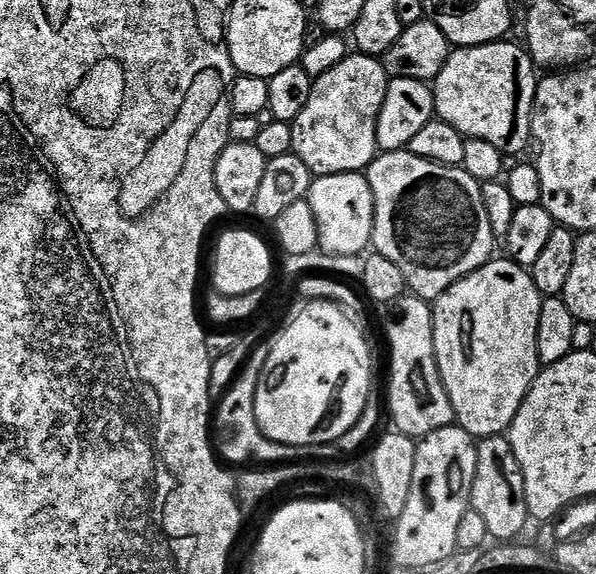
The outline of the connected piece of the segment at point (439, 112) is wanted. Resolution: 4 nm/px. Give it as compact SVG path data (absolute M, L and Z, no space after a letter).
M509 40L488 42L482 46L454 49L446 58L437 77L432 79L431 93L436 117L451 124L465 138L478 138L501 148L517 126L517 50Z

